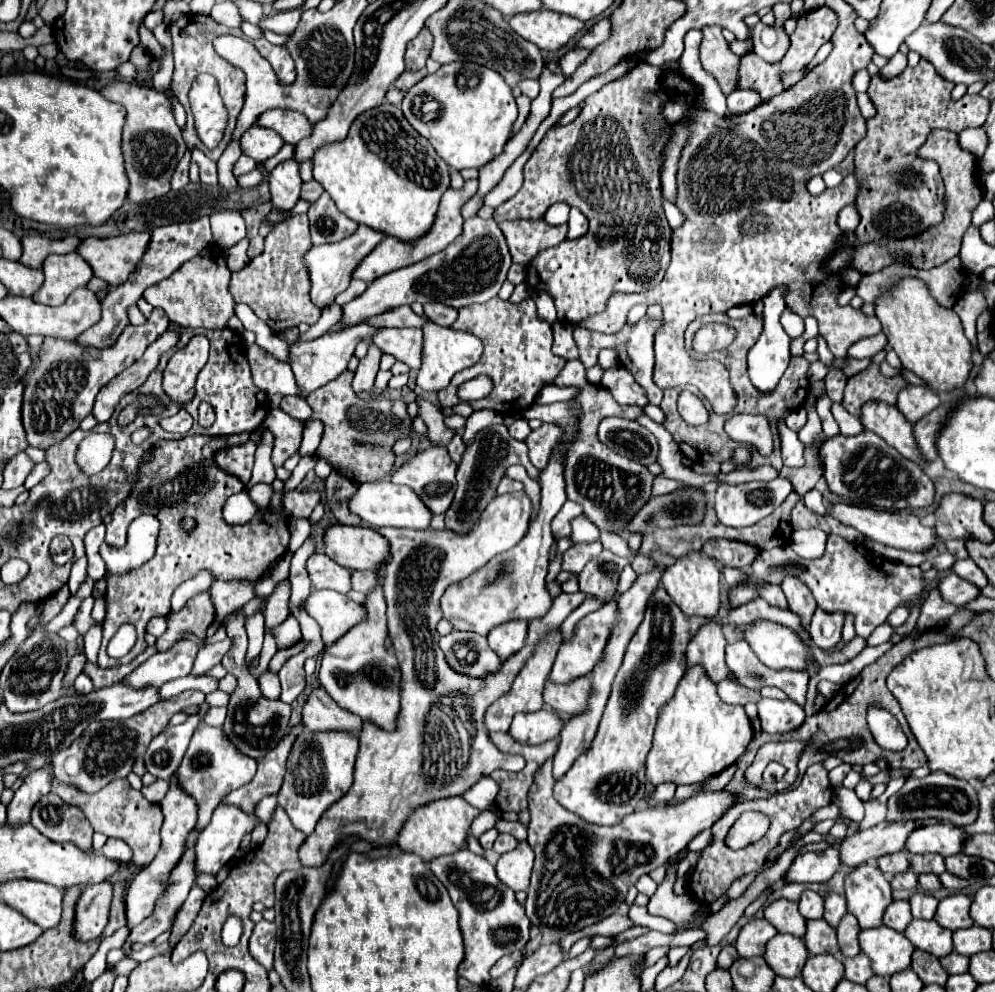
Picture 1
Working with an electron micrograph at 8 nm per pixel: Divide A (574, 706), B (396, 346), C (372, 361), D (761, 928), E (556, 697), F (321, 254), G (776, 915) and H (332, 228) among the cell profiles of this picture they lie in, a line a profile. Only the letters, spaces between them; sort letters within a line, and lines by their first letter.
A E
B
C
D
F
G
H

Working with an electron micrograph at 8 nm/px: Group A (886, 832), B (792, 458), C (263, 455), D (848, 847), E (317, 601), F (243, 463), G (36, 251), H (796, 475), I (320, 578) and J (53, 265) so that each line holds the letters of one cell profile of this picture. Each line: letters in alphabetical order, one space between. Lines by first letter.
A D
B
C
E
F
G
H
I
J

